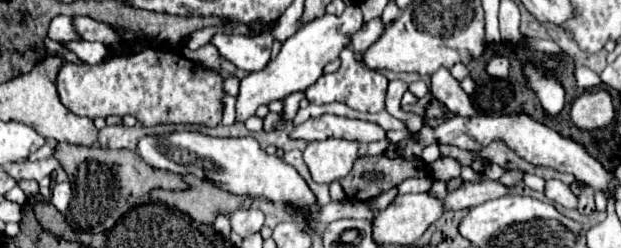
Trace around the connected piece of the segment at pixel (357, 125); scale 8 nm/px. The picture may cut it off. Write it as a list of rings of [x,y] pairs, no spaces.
[[[321,115],[317,119],[309,119],[289,133],[289,139],[303,139],[303,141],[323,141],[329,137],[351,139],[359,143],[373,143],[385,139],[385,131],[369,121],[337,117],[337,115]]]

